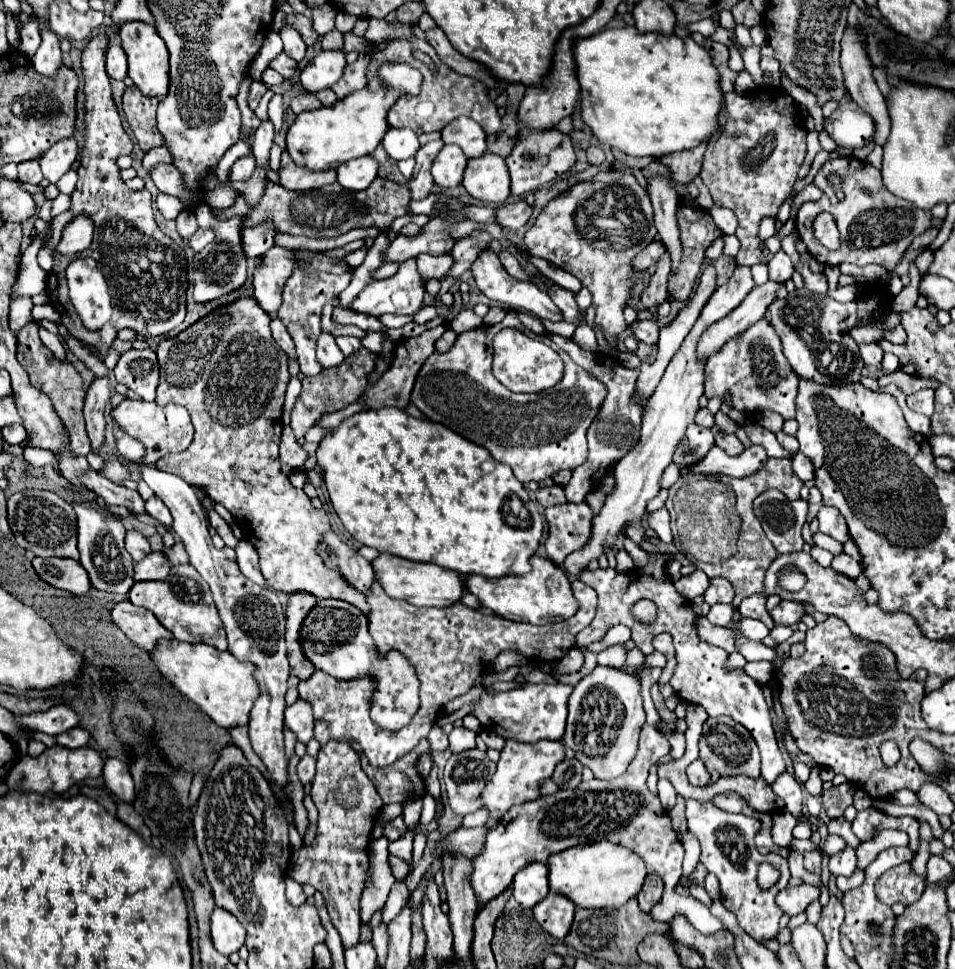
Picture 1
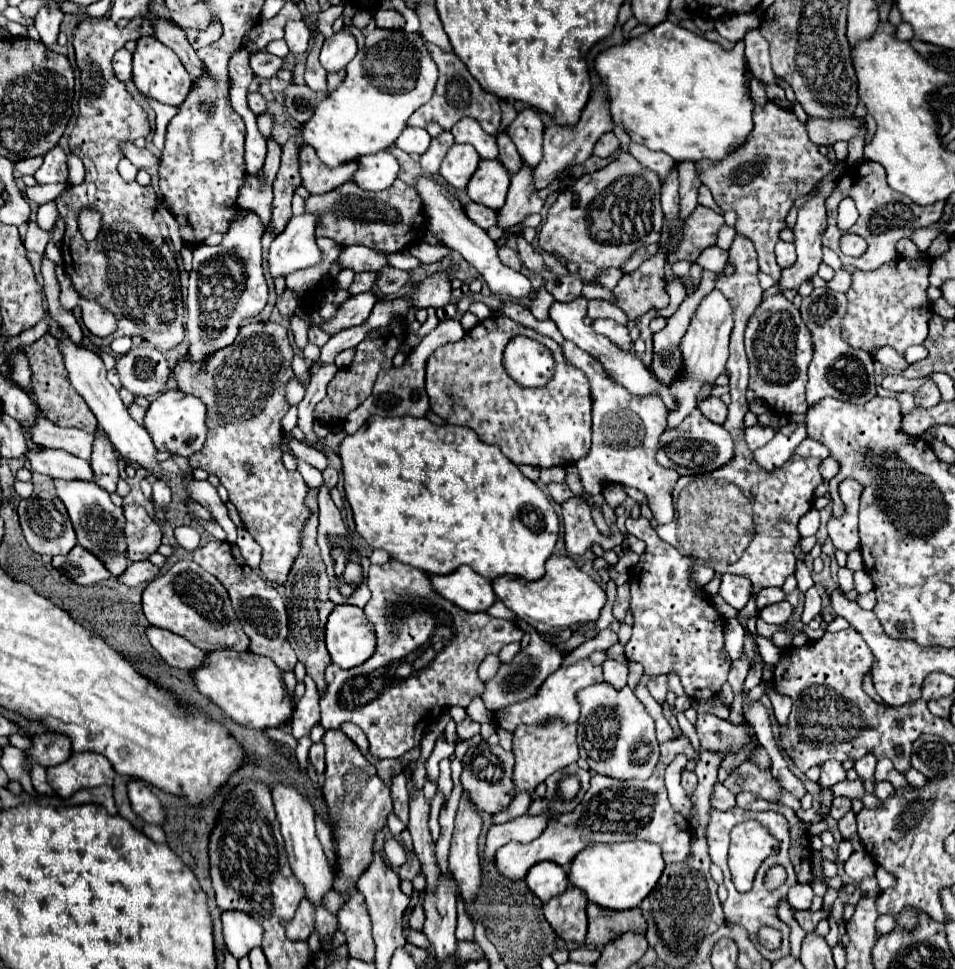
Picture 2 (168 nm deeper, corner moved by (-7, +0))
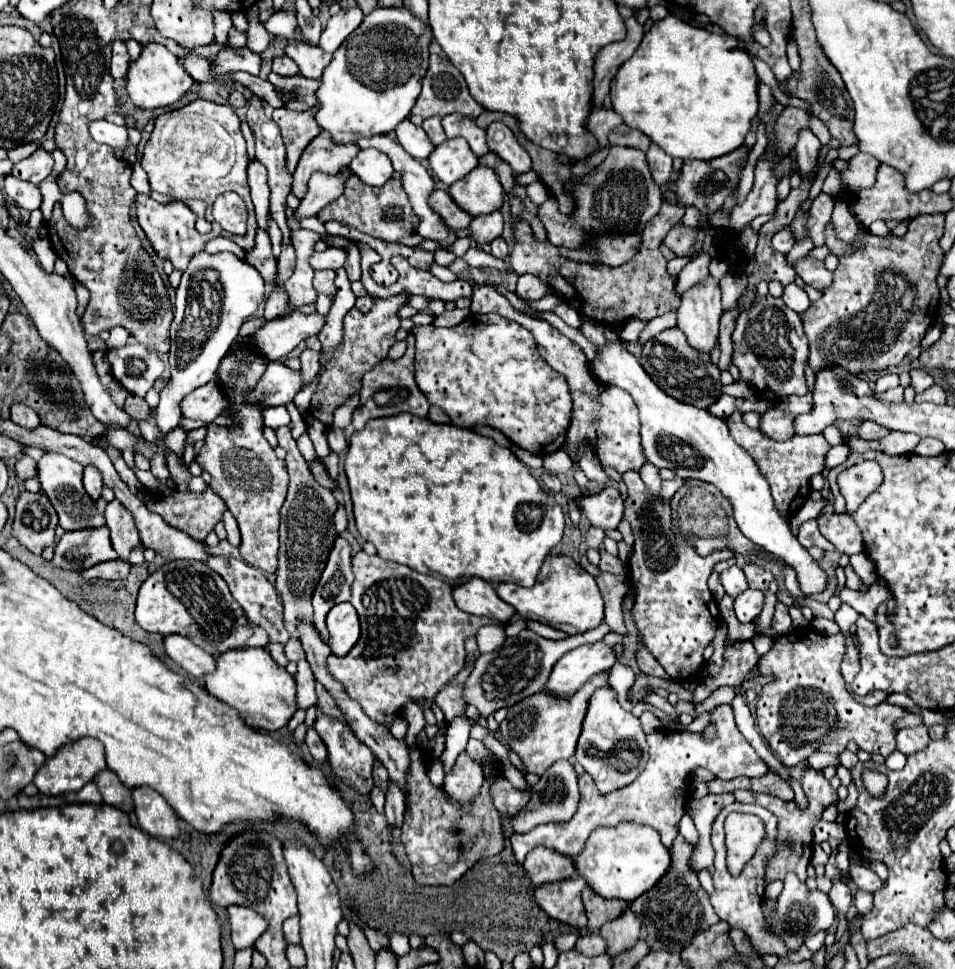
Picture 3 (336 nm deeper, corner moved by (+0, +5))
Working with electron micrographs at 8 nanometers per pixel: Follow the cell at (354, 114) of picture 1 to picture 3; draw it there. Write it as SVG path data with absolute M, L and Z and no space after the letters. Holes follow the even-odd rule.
M360 7L342 9L328 19L320 37L320 49L326 53L340 49L324 69L322 87L316 91L316 123L322 131L330 133L332 141L346 145L364 137L388 135L408 117L420 95L420 79L428 67L428 45L432 41L432 27L414 19L406 7L378 7L364 21L362 19Z

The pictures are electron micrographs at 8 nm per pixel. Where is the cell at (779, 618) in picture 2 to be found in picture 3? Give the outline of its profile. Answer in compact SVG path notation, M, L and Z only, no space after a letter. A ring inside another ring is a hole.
M746 589L734 599L734 611L740 623L750 623L756 615L760 615L764 607L764 591Z

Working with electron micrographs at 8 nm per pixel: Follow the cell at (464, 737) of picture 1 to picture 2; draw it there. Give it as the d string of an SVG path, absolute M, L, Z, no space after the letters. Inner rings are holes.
M465 716L465 720L457 724L457 734L459 734L463 740L469 740L469 738L473 738L475 734L479 734L479 724L473 722L469 716Z

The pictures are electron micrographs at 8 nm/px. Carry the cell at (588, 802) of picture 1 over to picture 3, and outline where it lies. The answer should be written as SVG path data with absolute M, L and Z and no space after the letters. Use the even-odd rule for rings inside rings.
M720 705L712 711L712 723L718 729L716 739L704 741L700 733L682 733L682 731L670 731L670 729L658 729L656 733L648 735L648 745L650 745L650 759L644 771L636 777L634 783L616 789L612 793L598 793L596 783L592 783L592 777L588 773L580 775L584 777L584 785L580 783L580 805L574 817L566 823L548 823L534 827L532 831L524 835L512 835L512 851L516 861L524 861L524 857L534 849L534 847L548 847L554 849L566 857L576 857L590 833L598 827L616 827L620 821L636 821L640 825L650 825L662 835L662 845L666 849L672 847L672 841L678 837L678 821L684 813L684 801L676 797L678 789L686 791L690 789L688 775L696 767L706 767L710 769L716 777L720 779L734 779L734 777L758 777L768 771L766 763L756 755L754 747L744 739L744 735L738 731L734 723L732 709L728 705Z

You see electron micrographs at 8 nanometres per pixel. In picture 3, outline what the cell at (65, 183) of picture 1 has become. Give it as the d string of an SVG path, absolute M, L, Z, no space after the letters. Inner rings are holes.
M12 175L6 177L6 185L4 185L8 197L22 209L28 209L28 211L34 211L42 205L42 193L40 193L40 187L30 183L30 181L22 181L22 179L16 179Z

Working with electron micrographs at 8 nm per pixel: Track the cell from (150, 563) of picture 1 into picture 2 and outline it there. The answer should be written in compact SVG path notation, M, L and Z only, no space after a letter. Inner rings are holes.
M143 560L143 562L129 564L127 570L117 580L127 586L137 586L141 582L151 582L157 574L159 574L159 568L153 566L149 560Z

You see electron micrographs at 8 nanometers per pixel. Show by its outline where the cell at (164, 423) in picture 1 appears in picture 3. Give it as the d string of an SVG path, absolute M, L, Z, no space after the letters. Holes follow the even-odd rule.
M212 379L208 385L202 385L188 393L188 397L184 397L184 401L180 403L180 411L184 419L212 423L220 415L224 405L224 393L220 393L218 381Z

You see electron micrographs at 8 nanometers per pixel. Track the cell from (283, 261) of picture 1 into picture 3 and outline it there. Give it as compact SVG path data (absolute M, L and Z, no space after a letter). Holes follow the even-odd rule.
M350 171L338 173L338 175L314 173L308 183L308 195L302 199L300 207L294 211L294 219L302 221L304 217L312 217L320 209L324 209L328 203L332 203L336 197L340 197L348 175L352 175L352 173Z

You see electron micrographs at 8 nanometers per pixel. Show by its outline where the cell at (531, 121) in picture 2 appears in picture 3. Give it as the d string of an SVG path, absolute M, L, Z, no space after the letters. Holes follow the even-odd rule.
M494 121L488 125L486 133L490 151L498 153L516 173L528 173L532 169L532 159L528 157L526 149L516 141L516 135L506 123Z

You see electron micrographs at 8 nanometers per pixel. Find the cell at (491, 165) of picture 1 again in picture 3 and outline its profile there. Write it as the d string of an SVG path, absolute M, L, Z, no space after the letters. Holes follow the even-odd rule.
M478 165L450 187L452 199L470 215L484 215L492 213L502 207L504 203L504 189L496 177L496 173L486 167Z

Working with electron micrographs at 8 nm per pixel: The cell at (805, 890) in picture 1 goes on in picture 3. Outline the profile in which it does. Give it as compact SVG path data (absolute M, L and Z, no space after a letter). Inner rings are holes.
M788 873L788 877L784 879L784 889L778 897L778 913L776 913L776 921L766 919L766 923L780 933L780 937L786 941L788 949L798 949L804 943L804 937L808 937L808 933L818 933L818 931L826 931L836 919L836 913L832 913L832 905L826 893L822 891L810 891L806 887L806 883L802 883L794 873Z

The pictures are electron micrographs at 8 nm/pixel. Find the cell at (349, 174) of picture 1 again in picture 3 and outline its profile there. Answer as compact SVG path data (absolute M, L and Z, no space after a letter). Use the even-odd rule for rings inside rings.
M360 149L360 153L350 163L350 169L360 177L360 181L364 181L364 185L372 187L384 185L394 173L388 155L378 149Z

